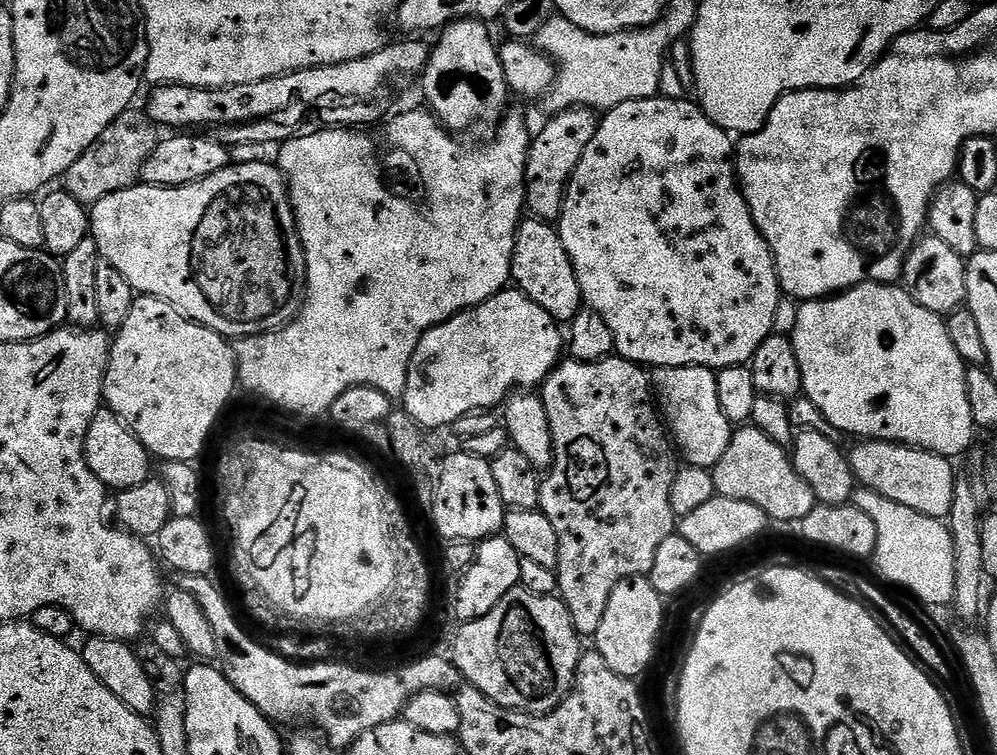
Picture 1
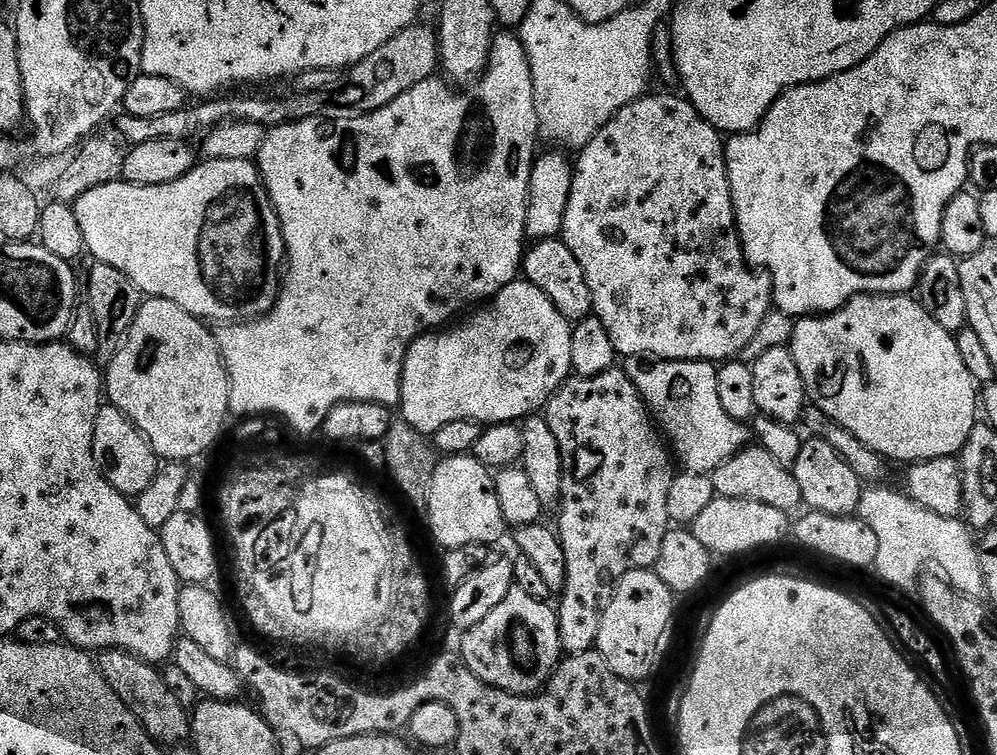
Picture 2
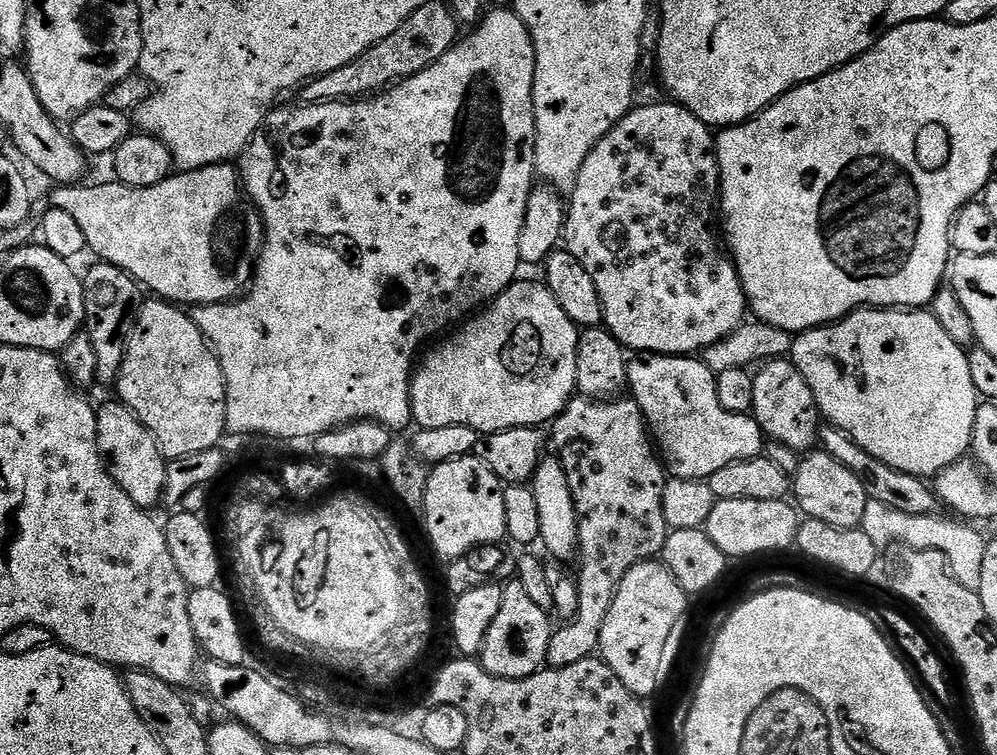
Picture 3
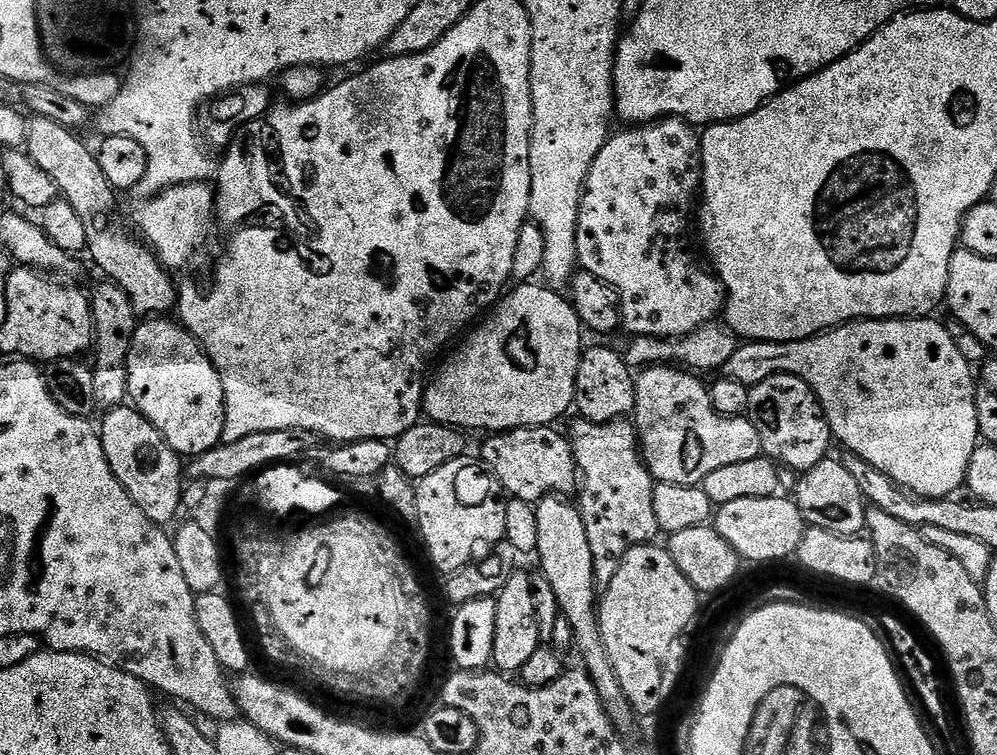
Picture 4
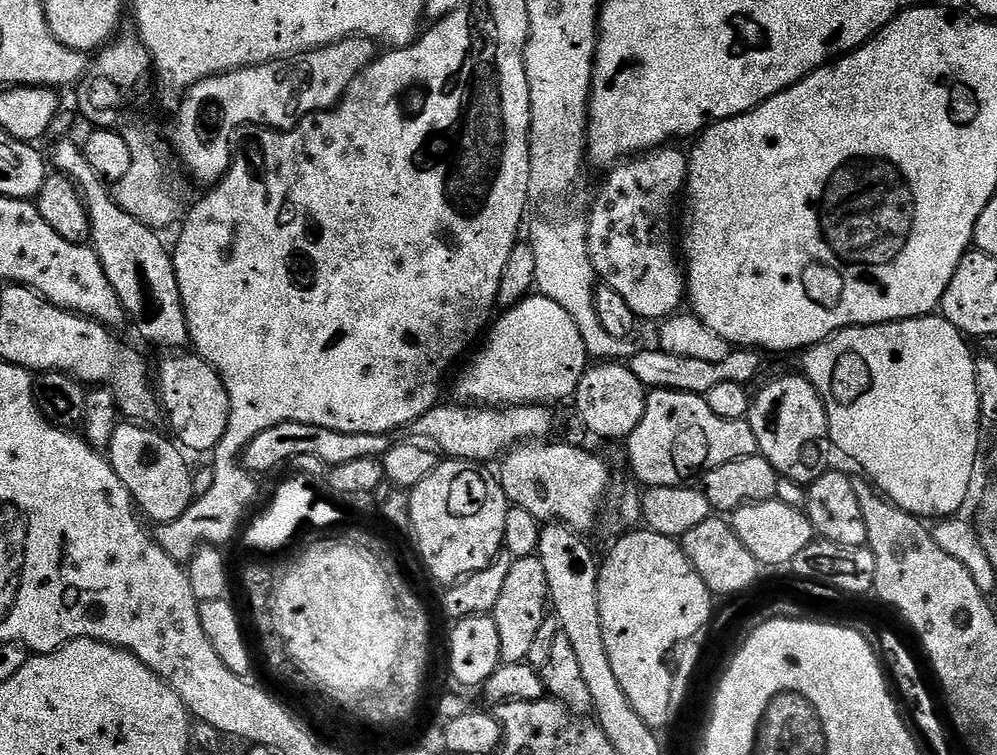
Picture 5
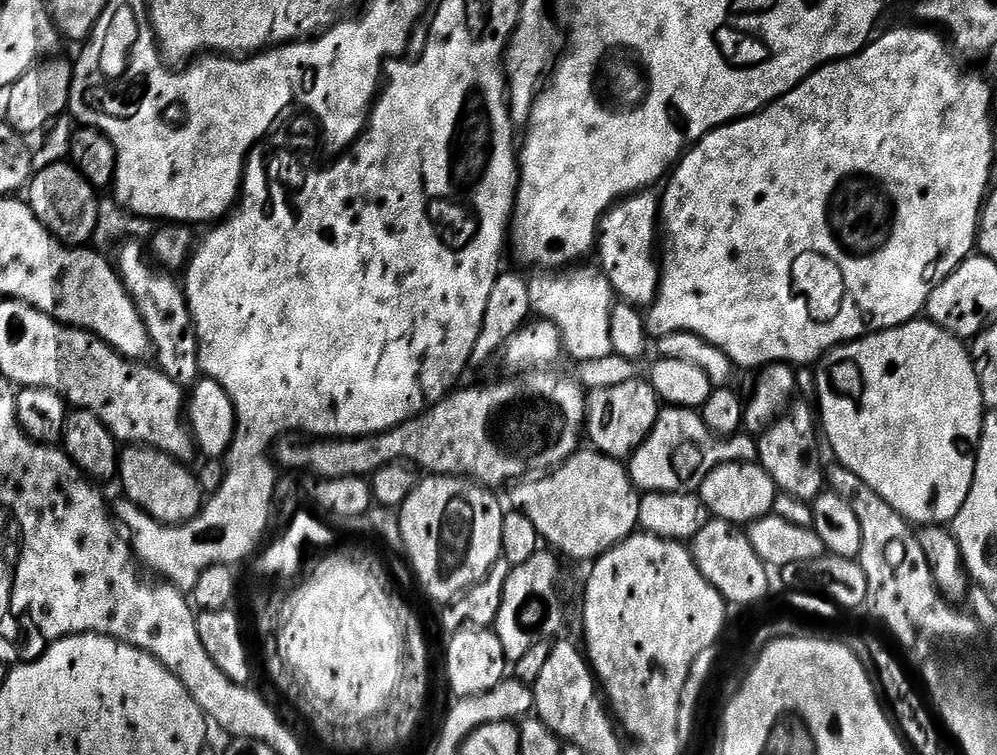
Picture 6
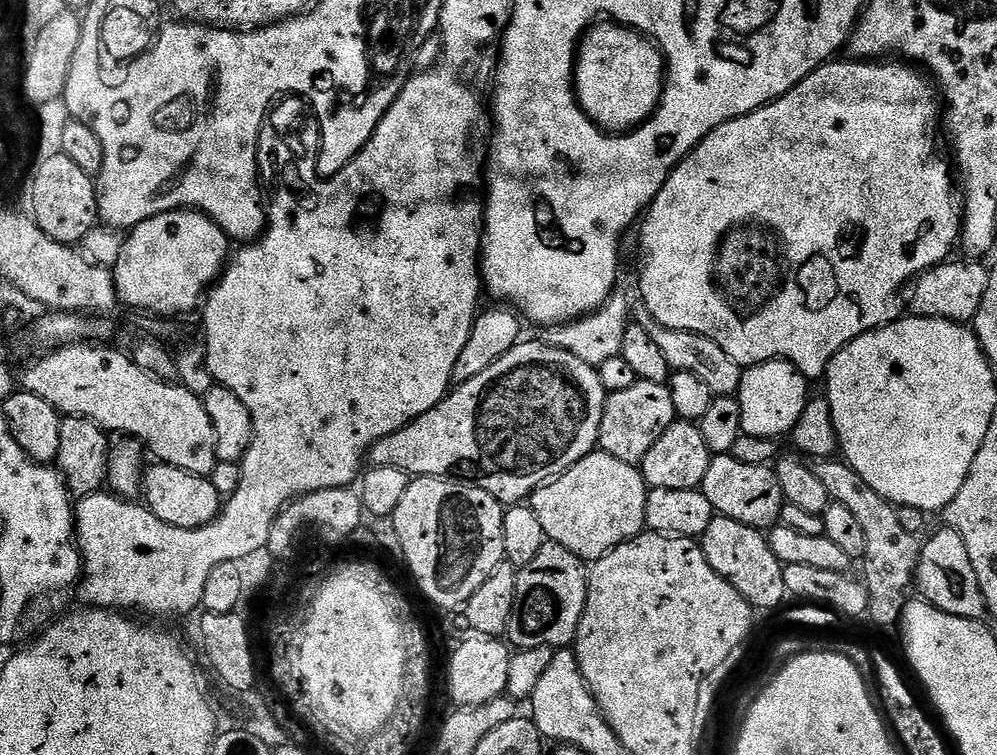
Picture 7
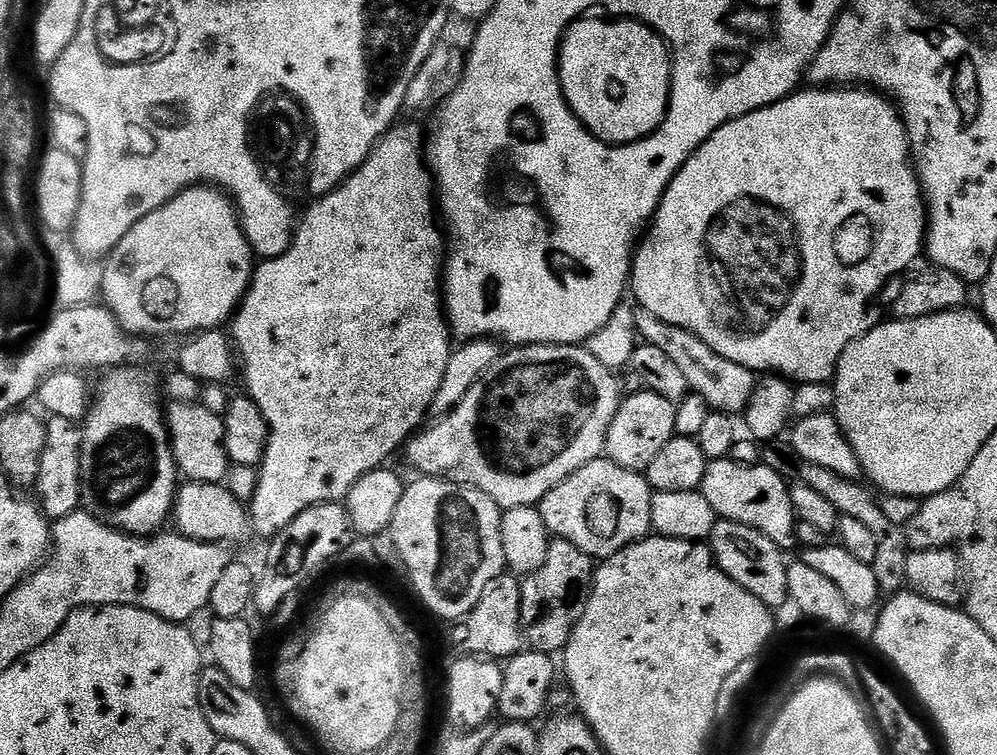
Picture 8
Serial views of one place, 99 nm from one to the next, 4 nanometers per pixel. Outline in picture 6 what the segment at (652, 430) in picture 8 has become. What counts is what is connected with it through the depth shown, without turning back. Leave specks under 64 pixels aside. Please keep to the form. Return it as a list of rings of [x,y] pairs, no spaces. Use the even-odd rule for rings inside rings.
[[[637,378],[621,382],[618,386],[595,389],[588,396],[586,440],[593,449],[621,462],[627,461],[646,442],[654,422],[658,422],[662,401],[647,379]]]

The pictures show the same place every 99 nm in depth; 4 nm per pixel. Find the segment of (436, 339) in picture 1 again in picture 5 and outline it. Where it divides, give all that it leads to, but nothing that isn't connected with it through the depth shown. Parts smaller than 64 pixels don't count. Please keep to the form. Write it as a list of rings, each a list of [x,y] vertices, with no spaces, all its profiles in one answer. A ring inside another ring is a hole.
[[[539,294],[525,296],[503,315],[491,325],[480,356],[474,357],[461,374],[455,399],[472,406],[515,406],[547,405],[552,402],[548,400],[575,397],[578,382],[590,366],[590,357],[580,341],[574,318],[558,302]]]

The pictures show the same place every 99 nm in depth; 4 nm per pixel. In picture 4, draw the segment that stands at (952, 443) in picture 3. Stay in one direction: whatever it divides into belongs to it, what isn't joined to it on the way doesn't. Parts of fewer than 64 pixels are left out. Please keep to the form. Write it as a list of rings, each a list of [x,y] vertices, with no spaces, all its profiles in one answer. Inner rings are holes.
[[[893,318],[891,320],[858,320],[851,324],[842,324],[838,328],[830,328],[827,332],[822,332],[818,336],[811,336],[805,340],[795,340],[794,342],[770,342],[769,340],[760,342],[752,342],[747,345],[748,353],[744,356],[744,348],[738,346],[734,352],[730,362],[726,362],[726,366],[722,369],[723,375],[734,378],[735,380],[744,380],[744,360],[748,363],[750,371],[756,375],[756,378],[765,376],[777,376],[778,374],[786,374],[787,376],[797,376],[802,378],[802,382],[806,382],[814,390],[814,394],[820,400],[820,404],[824,408],[824,415],[828,418],[828,425],[832,428],[832,435],[837,441],[840,440],[845,445],[847,451],[854,453],[858,458],[862,458],[866,462],[870,462],[870,466],[874,466],[878,470],[882,470],[882,474],[886,474],[891,478],[894,484],[900,485],[907,492],[913,492],[915,496],[919,496],[925,500],[942,500],[952,498],[957,495],[959,488],[965,487],[968,479],[968,467],[970,466],[970,458],[974,454],[974,450],[981,443],[980,431],[978,430],[978,410],[976,409],[976,389],[977,381],[974,379],[973,365],[968,363],[966,358],[962,358],[962,354],[958,354],[958,346],[954,342],[954,338],[950,338],[947,327],[938,321],[932,320],[936,318]]]

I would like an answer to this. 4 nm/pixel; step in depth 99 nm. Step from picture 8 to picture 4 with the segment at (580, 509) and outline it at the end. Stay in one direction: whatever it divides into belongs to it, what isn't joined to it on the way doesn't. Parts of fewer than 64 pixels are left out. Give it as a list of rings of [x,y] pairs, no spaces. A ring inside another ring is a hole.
[[[552,426],[513,428],[510,432],[492,434],[478,451],[479,459],[499,482],[511,499],[535,505],[549,494],[568,494],[578,484],[578,469],[569,437]]]

